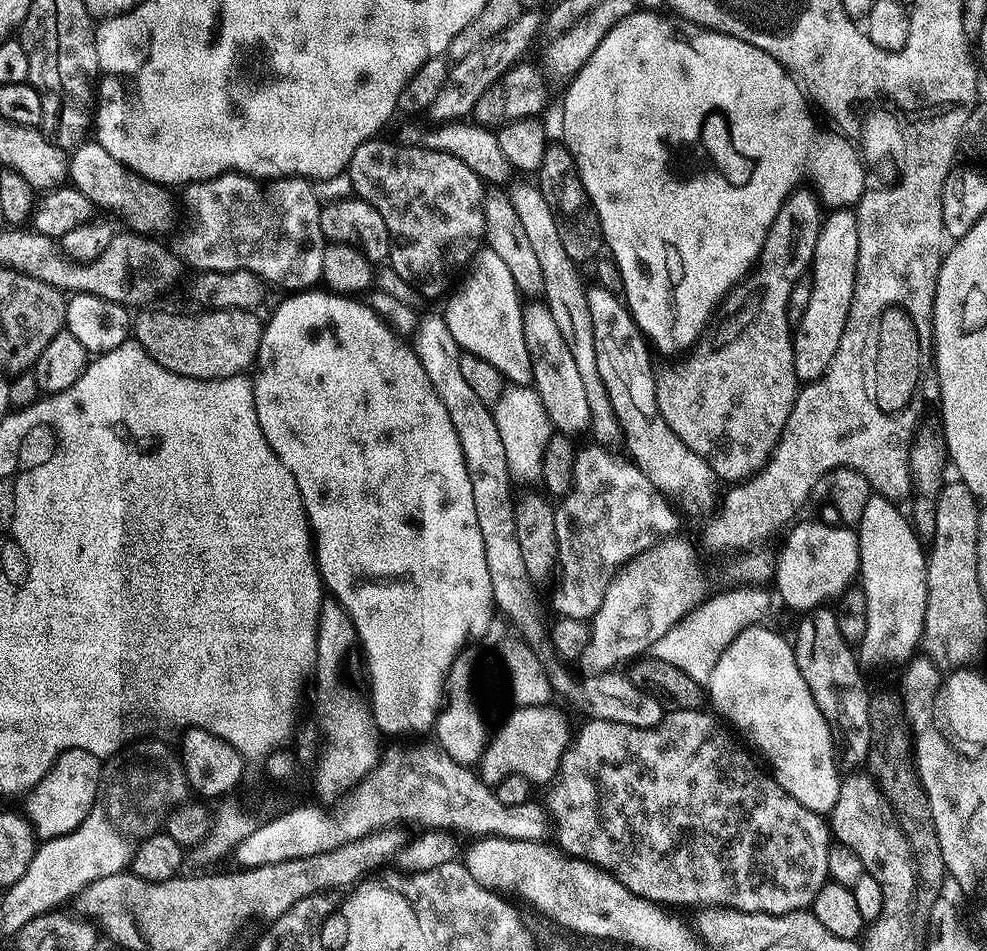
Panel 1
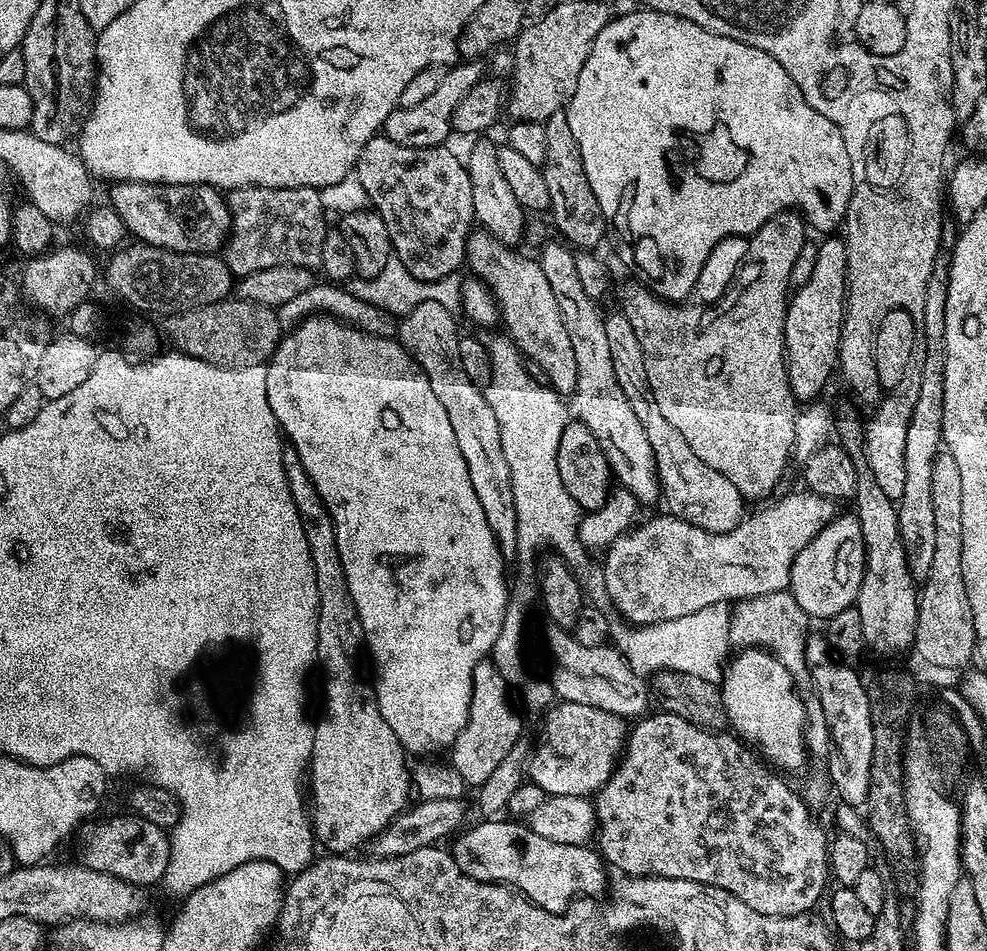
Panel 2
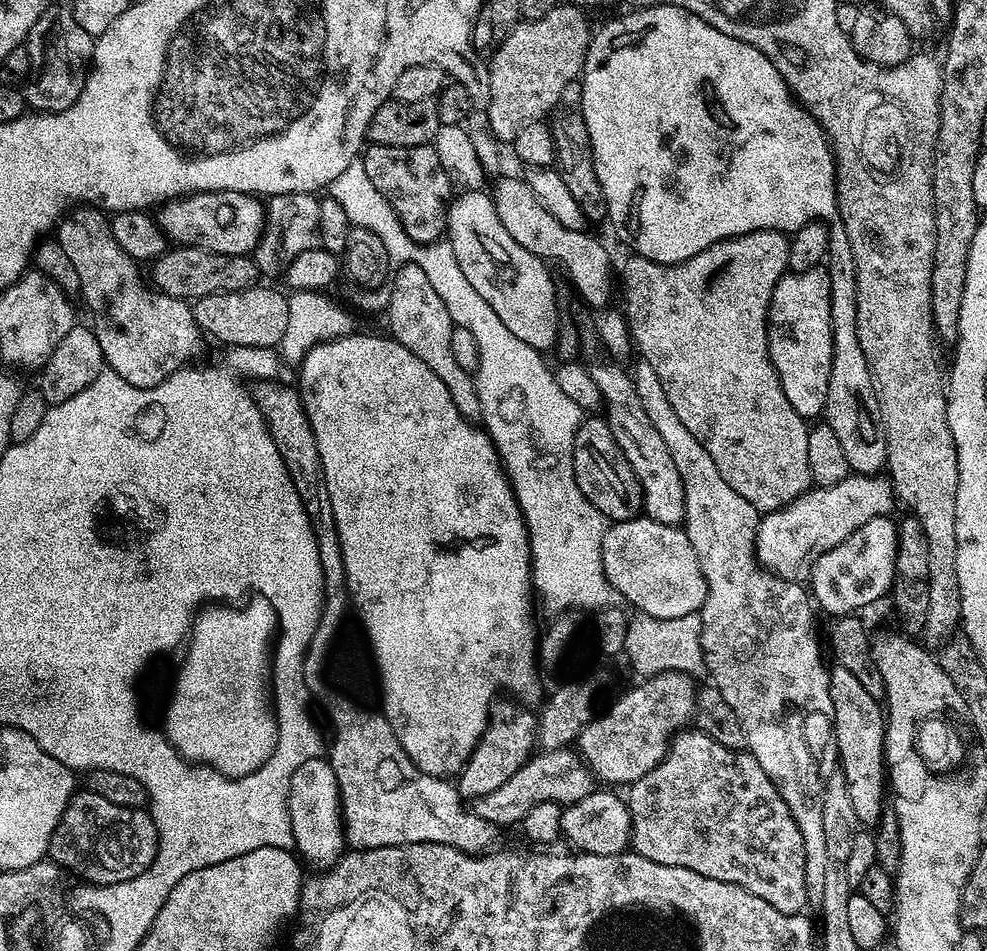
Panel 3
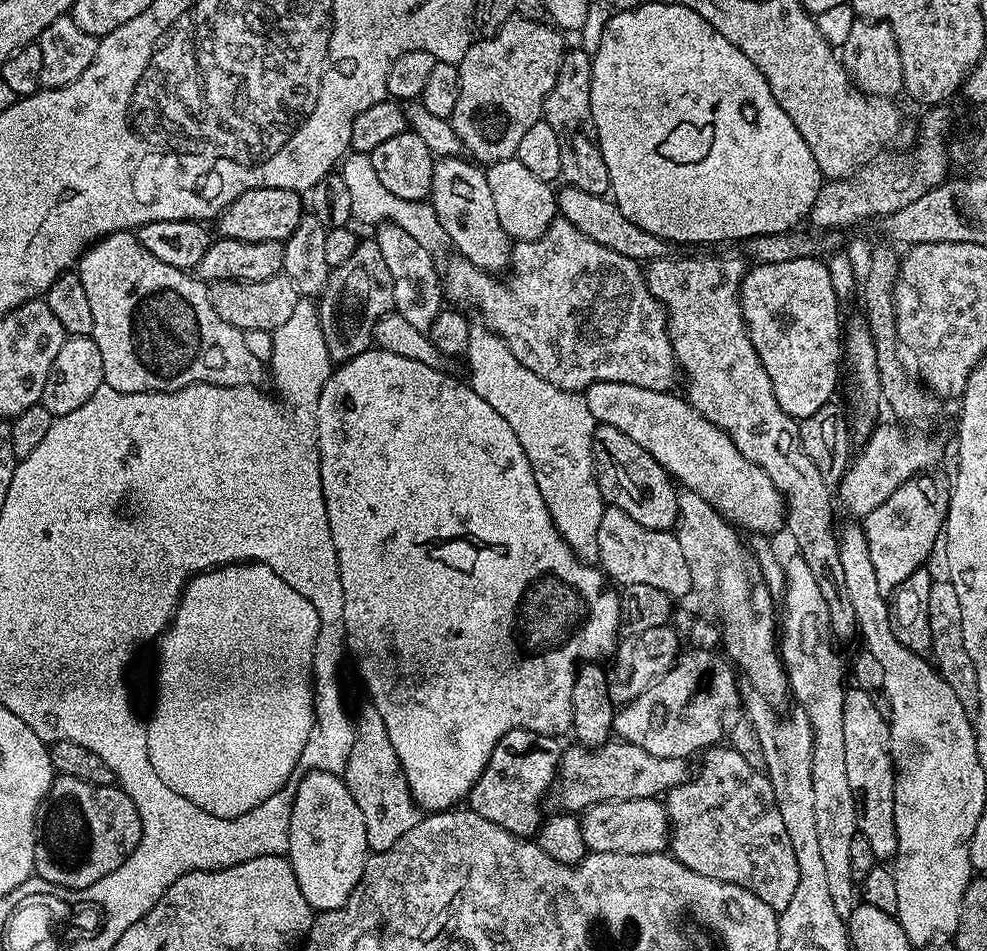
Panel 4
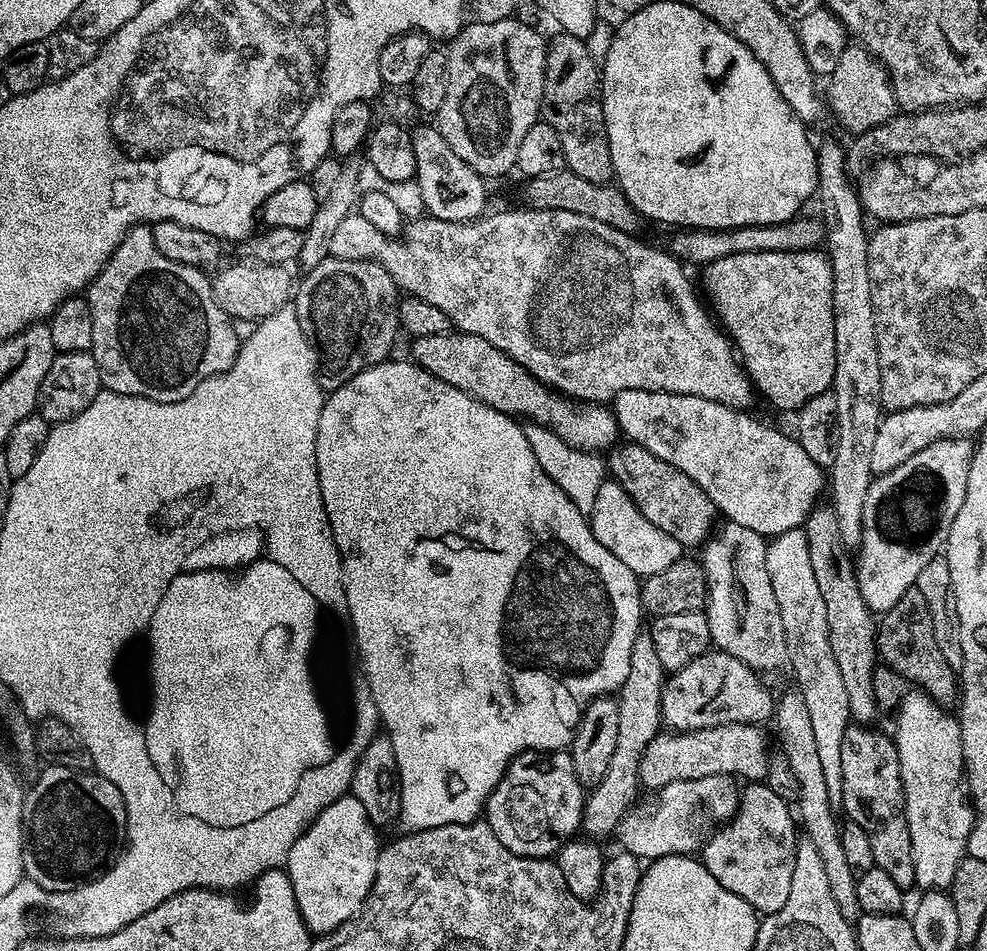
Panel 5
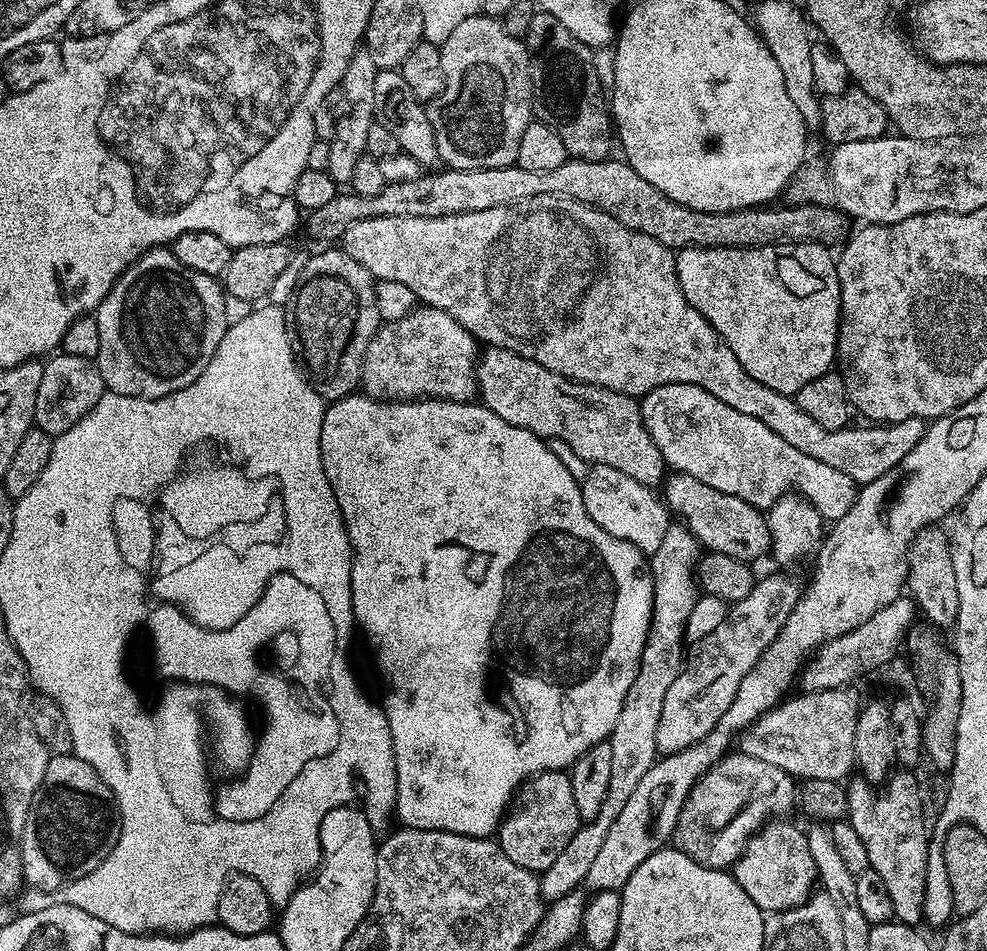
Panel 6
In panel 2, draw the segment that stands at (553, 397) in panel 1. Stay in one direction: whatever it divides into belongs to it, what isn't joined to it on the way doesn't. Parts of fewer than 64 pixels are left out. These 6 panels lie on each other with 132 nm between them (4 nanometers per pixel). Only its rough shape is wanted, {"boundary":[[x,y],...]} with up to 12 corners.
{"boundary":[[489,232],[466,264],[508,339],[565,398],[578,369],[539,263]]}

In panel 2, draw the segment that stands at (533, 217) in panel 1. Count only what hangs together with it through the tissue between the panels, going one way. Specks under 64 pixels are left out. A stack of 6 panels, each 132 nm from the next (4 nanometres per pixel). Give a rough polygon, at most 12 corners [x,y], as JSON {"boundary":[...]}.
{"boundary":[[550,242],[538,263],[563,311],[590,426],[619,487],[662,496],[656,458],[618,386],[603,315],[577,255]]}

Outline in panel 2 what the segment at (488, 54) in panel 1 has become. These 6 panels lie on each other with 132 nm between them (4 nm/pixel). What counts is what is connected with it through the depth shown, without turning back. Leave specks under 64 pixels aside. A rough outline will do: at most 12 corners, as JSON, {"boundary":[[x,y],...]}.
{"boundary":[[480,60],[457,62],[418,106],[397,106],[382,134],[398,146],[438,148]]}

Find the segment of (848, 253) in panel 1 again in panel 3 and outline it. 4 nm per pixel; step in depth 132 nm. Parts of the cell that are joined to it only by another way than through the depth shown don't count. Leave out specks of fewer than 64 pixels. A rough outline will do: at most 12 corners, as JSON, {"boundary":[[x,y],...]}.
{"boundary":[[827,267],[787,271],[768,307],[768,349],[800,416],[830,386]]}

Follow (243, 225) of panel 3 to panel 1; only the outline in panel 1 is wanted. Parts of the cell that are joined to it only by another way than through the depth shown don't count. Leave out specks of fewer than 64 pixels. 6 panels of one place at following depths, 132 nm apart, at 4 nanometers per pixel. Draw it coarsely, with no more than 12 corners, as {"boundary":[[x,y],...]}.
{"boundary":[[98,142],[71,149],[67,179],[137,234],[172,220],[169,189]]}

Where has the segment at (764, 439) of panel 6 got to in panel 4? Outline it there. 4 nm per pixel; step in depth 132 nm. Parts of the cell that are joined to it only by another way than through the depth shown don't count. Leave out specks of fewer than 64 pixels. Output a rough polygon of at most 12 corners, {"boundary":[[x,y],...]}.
{"boundary":[[629,383],[584,392],[597,423],[760,534],[787,503],[685,397]]}

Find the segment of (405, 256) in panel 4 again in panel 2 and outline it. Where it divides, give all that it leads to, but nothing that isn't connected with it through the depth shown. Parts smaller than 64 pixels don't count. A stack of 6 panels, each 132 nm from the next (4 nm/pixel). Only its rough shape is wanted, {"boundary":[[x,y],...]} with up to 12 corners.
{"boundary":[[413,304],[398,343],[449,415],[505,558],[518,514],[498,418],[458,359],[457,317]]}

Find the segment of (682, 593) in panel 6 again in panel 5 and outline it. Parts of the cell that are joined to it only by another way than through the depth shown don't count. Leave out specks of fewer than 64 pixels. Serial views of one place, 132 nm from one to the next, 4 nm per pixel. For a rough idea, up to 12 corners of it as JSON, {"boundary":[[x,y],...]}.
{"boundary":[[637,636],[621,686],[618,742],[587,793],[588,838],[611,837],[642,792],[640,763],[661,735],[666,673]]}

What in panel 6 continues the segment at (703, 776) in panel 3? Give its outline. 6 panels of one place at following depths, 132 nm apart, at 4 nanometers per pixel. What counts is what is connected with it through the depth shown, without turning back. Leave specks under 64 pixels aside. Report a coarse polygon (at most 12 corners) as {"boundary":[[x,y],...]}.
{"boundary":[[769,820],[735,862],[765,914],[805,904],[818,884],[810,842]]}

